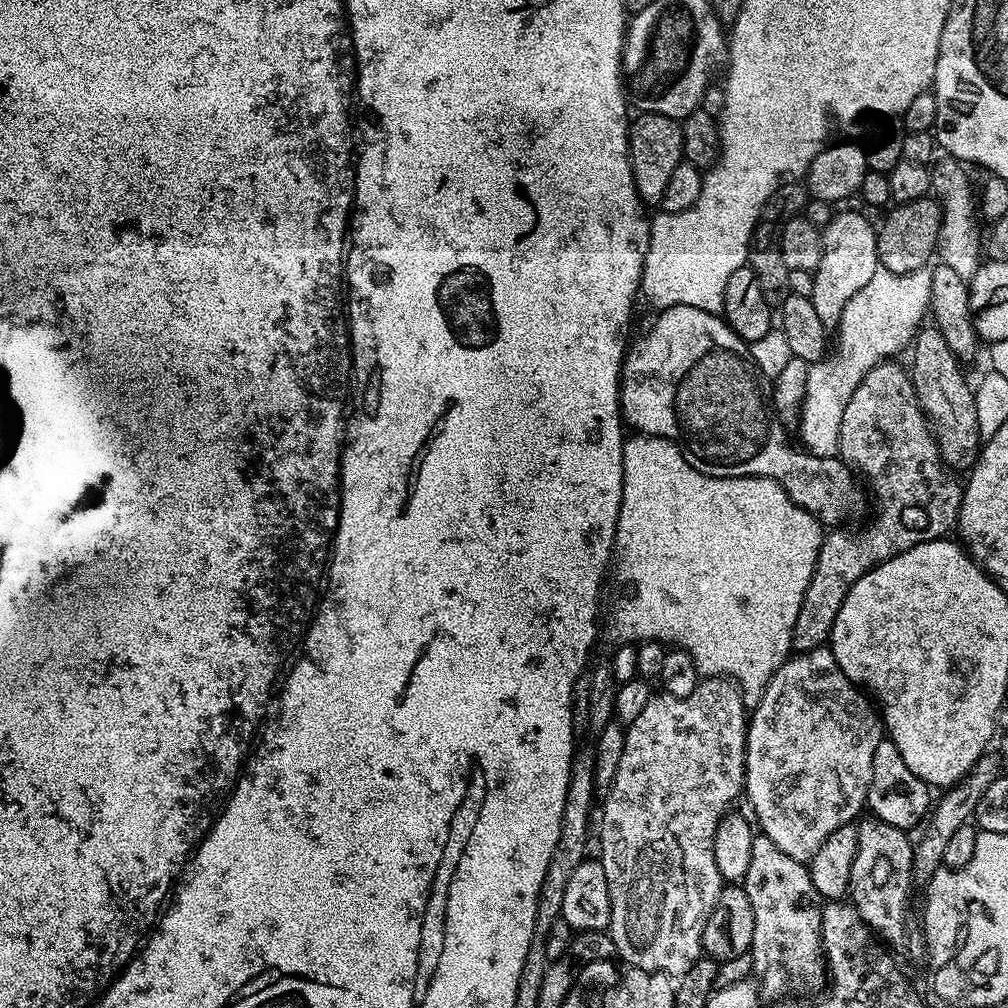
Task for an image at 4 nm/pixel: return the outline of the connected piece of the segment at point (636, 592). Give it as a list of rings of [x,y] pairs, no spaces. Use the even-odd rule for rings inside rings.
[[[629,435],[624,441],[624,485],[614,545],[614,564],[620,567],[616,576],[624,583],[624,589],[620,592],[620,608],[614,614],[614,628],[619,639],[624,642],[659,641],[686,649],[694,658],[701,677],[723,676],[736,681],[744,696],[745,709],[755,708],[770,678],[791,655],[794,623],[801,610],[806,586],[810,586],[818,550],[825,535],[820,521],[810,518],[803,508],[797,506],[776,480],[767,480],[765,476],[702,476],[694,470],[694,466],[690,466],[688,457],[674,441],[661,436]]]

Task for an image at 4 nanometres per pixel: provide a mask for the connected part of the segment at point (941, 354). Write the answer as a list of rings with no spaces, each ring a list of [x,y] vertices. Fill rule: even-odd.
[[[924,326],[919,329],[914,339],[915,348],[916,357],[913,358],[912,364],[910,363],[912,384],[916,388],[916,397],[919,398],[920,405],[924,407],[924,414],[932,426],[932,435],[936,437],[940,458],[945,465],[953,469],[971,469],[982,447],[973,385],[968,385],[967,378],[960,373],[961,361],[956,359],[950,346],[946,346],[946,338],[942,338],[942,334],[935,326]]]

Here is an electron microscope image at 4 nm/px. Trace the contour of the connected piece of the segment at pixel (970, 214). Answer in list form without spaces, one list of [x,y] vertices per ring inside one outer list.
[[[947,162],[940,169],[935,169],[934,172],[934,192],[938,197],[941,208],[941,232],[937,240],[937,249],[939,259],[946,265],[950,266],[952,270],[957,271],[958,278],[971,282],[978,267],[978,259],[976,255],[981,255],[982,252],[982,232],[979,232],[976,226],[976,200],[974,197],[974,186],[968,181],[968,176],[963,172],[965,169],[959,163]]]

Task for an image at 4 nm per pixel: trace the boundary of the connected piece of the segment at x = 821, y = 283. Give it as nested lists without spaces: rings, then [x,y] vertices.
[[[840,211],[822,229],[822,258],[814,273],[811,301],[825,328],[832,330],[837,327],[846,302],[866,285],[877,270],[880,263],[876,245],[877,229],[877,225],[872,225],[860,212]]]

